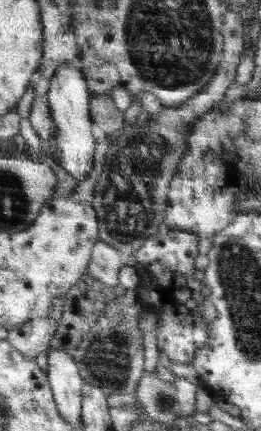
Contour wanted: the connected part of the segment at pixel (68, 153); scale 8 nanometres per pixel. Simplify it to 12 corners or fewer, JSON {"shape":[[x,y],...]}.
{"shape":[[66,64],[46,100],[58,162],[76,184],[94,170],[100,140],[92,92]]}

